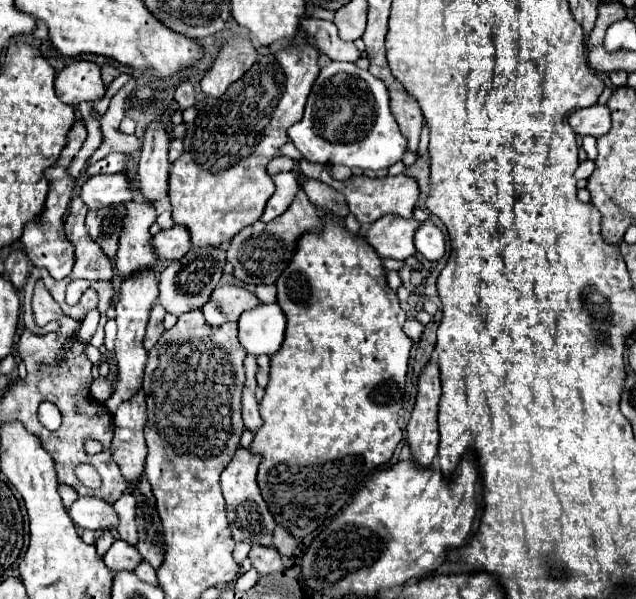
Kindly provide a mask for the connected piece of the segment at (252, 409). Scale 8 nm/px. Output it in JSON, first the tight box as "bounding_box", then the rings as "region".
{"bounding_box":[241,355,263,433],"region":[[[247,355],[245,357],[245,387],[243,387],[241,405],[243,405],[245,427],[253,433],[263,425],[261,415],[259,415],[259,405],[257,405],[257,399],[255,399],[255,389],[257,389],[257,383],[255,383],[255,357]]]}

